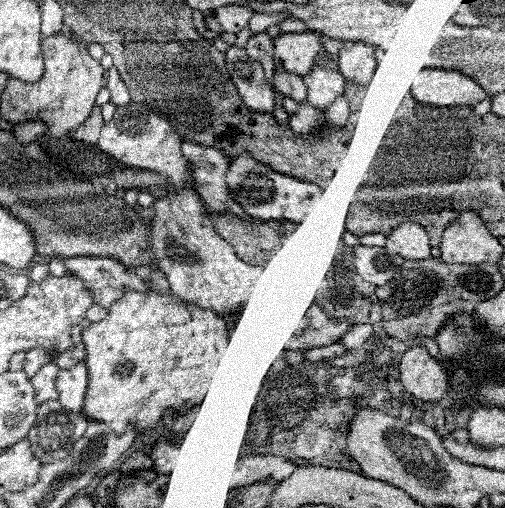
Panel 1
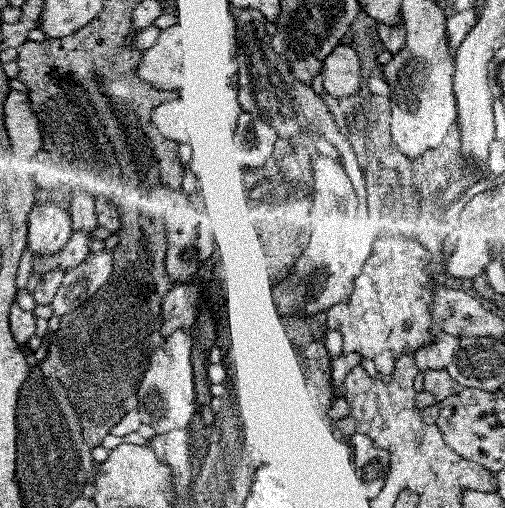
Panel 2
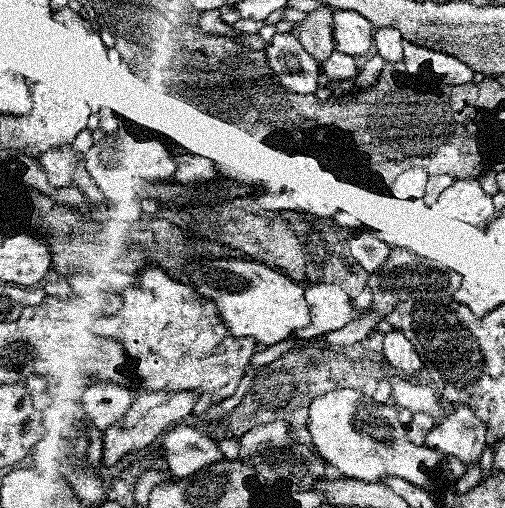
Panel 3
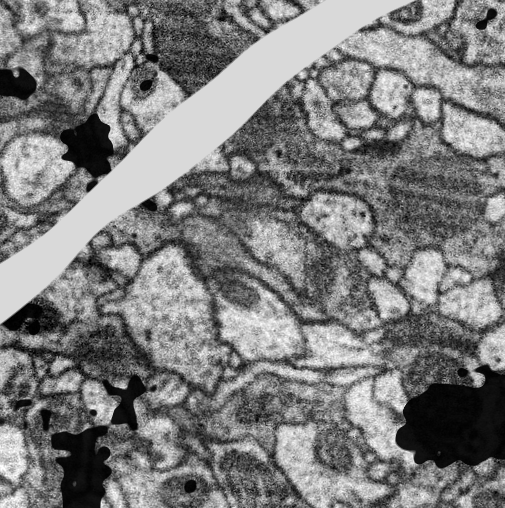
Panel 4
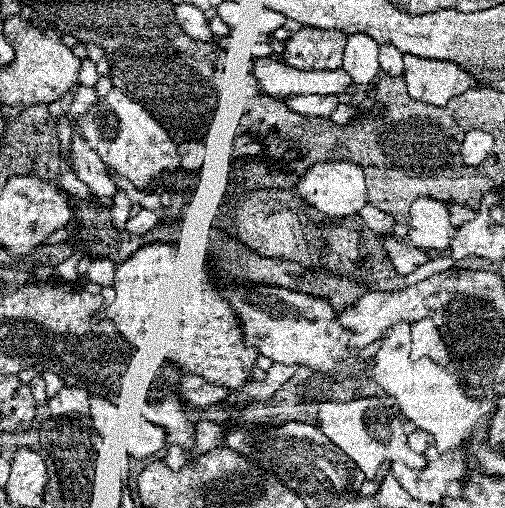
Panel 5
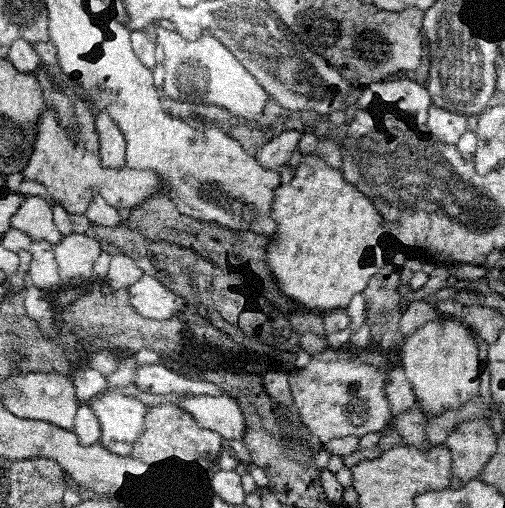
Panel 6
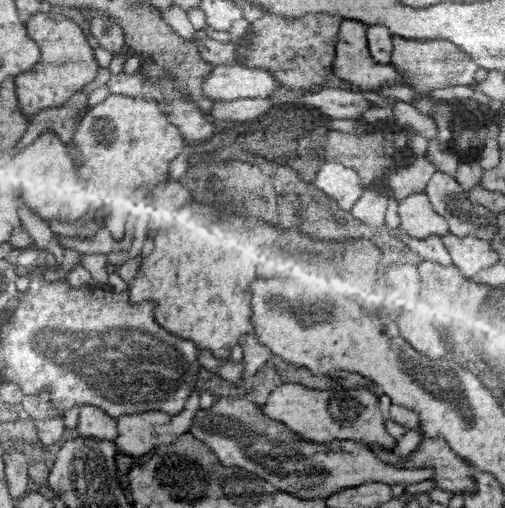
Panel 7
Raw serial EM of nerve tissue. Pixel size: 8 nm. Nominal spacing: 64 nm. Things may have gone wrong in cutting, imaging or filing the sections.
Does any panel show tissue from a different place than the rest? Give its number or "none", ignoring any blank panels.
none

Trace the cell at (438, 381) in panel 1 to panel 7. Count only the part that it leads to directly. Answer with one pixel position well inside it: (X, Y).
(418, 329)

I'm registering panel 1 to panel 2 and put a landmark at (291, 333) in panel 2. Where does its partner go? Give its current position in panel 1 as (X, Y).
(144, 227)

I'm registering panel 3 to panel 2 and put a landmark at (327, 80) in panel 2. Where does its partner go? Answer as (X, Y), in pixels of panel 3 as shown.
(395, 341)

